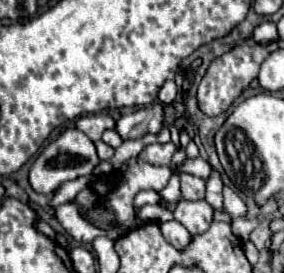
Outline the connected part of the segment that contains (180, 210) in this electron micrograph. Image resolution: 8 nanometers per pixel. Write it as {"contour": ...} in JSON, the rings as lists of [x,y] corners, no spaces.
{"contour":[[[179,199],[173,215],[175,221],[179,221],[191,235],[201,235],[213,223],[215,211],[207,201]]]}

